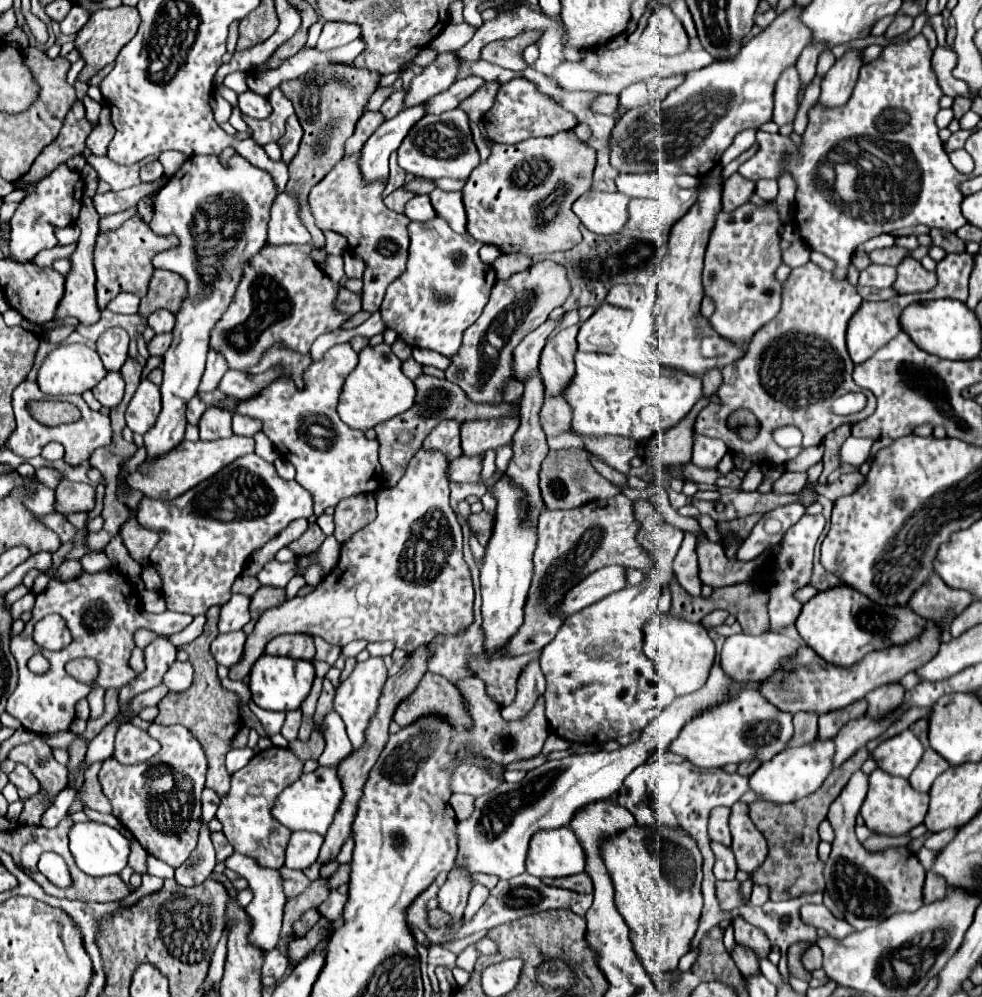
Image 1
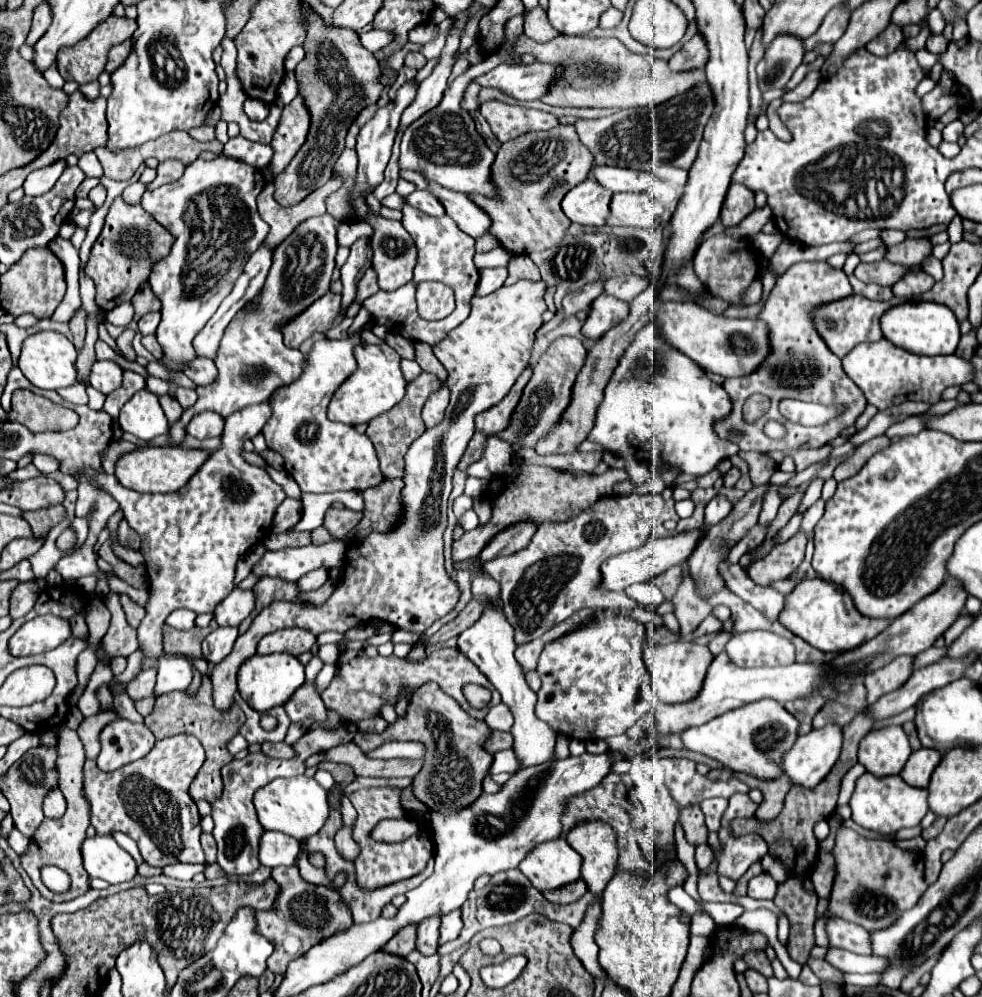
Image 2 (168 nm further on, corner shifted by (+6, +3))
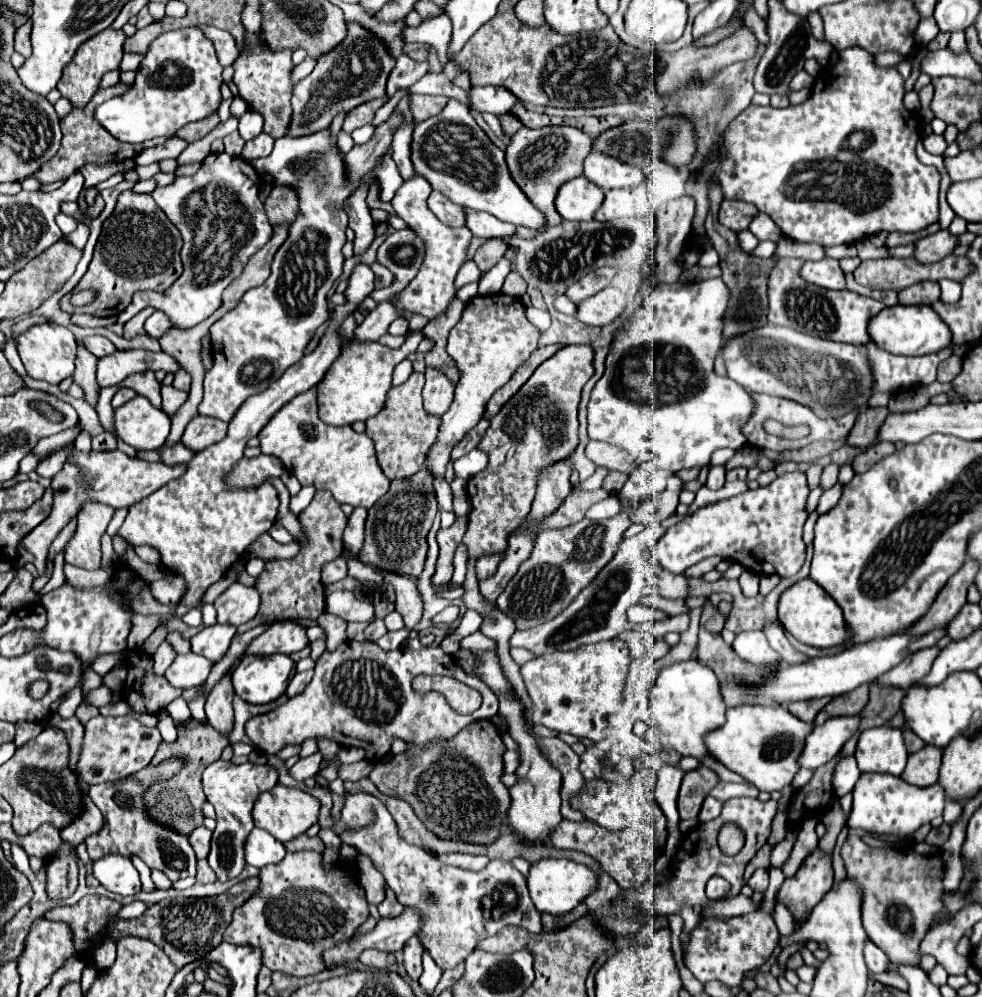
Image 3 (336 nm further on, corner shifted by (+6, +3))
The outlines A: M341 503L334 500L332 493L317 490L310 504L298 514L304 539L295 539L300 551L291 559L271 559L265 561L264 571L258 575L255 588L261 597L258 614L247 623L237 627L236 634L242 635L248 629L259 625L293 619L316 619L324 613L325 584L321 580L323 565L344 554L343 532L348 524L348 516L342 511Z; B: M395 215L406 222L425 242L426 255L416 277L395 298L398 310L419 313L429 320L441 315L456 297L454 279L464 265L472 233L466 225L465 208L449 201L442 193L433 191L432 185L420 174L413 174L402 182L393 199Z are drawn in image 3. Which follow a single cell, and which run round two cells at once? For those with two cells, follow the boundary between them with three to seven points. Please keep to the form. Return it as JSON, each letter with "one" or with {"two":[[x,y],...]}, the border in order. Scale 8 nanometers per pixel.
{"A":"one","B":{"two":[[433,191],[426,200],[427,207],[444,224],[455,227],[464,226]]}}

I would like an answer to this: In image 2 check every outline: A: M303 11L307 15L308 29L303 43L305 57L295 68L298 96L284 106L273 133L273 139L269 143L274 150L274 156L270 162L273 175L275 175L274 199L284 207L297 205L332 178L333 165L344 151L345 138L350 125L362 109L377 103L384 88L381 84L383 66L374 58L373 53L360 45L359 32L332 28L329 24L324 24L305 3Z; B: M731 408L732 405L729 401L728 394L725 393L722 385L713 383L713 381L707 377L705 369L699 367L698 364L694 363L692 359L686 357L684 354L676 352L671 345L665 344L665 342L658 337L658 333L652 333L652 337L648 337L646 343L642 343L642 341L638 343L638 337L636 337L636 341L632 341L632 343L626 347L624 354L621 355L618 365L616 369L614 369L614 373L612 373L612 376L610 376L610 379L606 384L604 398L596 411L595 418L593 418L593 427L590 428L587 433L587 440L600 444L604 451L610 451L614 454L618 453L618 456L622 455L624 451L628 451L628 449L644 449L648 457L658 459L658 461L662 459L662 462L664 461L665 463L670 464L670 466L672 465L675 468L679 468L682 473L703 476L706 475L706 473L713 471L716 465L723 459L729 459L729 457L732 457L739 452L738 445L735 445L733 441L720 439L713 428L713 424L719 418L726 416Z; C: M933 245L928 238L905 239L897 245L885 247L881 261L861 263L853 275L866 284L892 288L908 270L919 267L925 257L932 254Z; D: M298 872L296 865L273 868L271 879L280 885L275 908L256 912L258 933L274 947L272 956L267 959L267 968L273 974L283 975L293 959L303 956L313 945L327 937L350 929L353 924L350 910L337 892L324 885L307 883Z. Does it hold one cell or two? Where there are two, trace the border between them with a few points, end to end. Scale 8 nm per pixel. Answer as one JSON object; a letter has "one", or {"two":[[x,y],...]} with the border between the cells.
{"A":{"two":[[299,95],[307,110],[308,130],[304,141],[289,160],[289,163],[275,176]]},"B":"one","C":{"two":[[883,258],[897,263],[910,268]]},"D":"one"}

